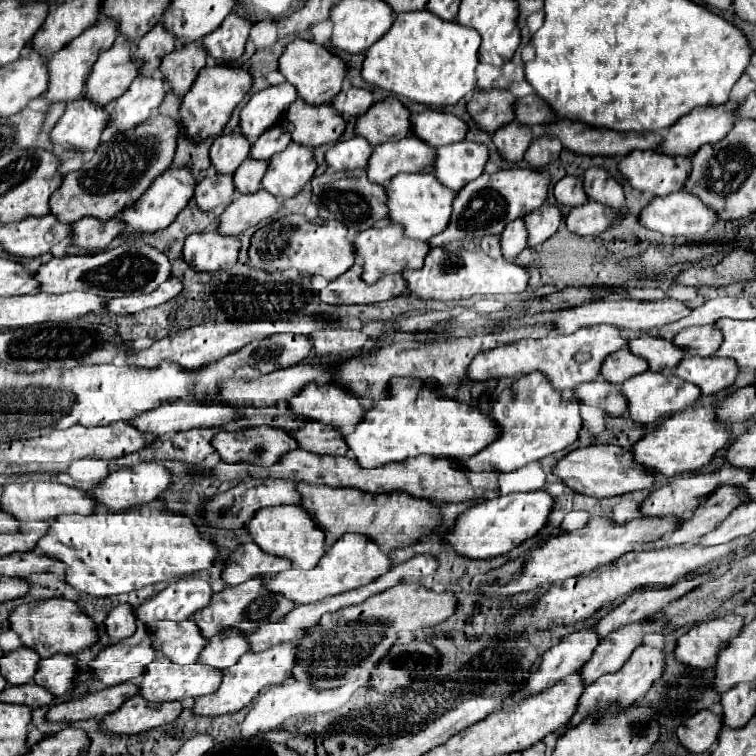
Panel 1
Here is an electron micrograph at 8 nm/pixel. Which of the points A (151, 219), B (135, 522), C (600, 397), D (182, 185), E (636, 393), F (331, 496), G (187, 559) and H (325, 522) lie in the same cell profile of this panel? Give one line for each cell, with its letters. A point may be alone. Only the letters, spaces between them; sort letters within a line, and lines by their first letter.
A D
B G
C
E
F H

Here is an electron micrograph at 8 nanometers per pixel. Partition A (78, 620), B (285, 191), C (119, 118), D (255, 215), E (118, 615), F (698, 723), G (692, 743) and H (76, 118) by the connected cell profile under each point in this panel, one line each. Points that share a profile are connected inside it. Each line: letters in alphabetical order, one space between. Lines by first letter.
A
B
C
D
E
F G
H

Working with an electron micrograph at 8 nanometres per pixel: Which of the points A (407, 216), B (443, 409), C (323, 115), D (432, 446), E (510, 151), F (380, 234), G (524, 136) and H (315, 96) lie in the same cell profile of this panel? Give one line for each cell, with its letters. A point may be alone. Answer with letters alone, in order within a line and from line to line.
A
B D
C
E G
F
H

